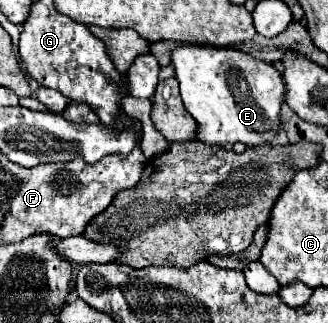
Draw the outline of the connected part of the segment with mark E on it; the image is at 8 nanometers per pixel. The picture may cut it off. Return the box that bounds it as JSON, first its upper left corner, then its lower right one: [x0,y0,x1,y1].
[173,45,285,147]

